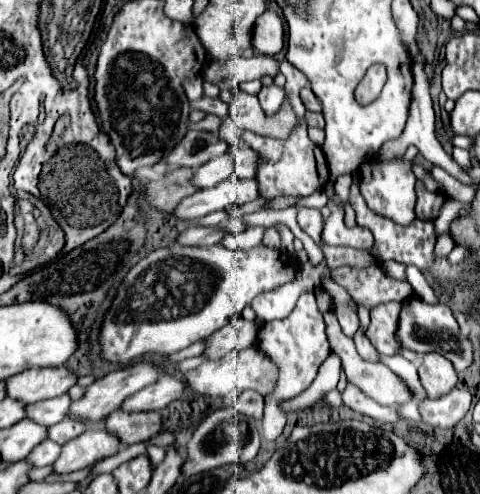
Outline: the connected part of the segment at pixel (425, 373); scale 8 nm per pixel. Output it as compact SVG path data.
M424 353L418 375L430 399L438 399L440 395L448 393L458 381L452 363L440 353Z

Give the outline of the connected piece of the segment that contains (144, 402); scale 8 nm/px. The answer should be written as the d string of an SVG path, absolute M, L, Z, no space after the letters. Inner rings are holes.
M176 375L160 377L156 383L146 385L138 393L130 395L122 405L120 411L124 413L138 413L138 411L160 411L168 403L176 401L180 393L184 391L184 381L180 381Z

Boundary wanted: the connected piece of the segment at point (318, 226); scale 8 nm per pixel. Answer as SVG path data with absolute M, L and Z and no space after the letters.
M298 207L298 225L304 233L308 233L316 243L322 243L322 227L324 227L324 219L320 215L318 209L310 209L310 207Z

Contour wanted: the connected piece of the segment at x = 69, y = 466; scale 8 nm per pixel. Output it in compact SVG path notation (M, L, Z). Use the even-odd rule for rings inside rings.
M102 427L86 429L82 435L78 435L72 441L62 445L60 457L52 463L52 473L64 475L64 473L74 473L74 471L86 469L94 461L116 455L120 445L122 443Z

